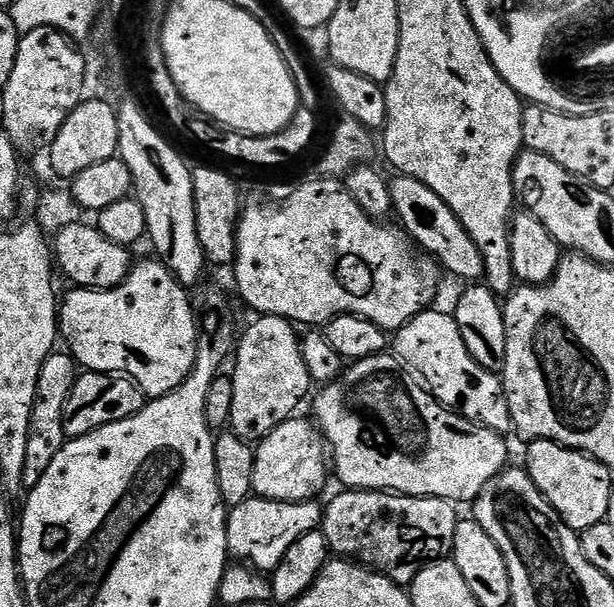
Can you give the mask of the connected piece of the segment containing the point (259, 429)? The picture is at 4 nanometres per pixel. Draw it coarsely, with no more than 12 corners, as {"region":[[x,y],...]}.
{"region":[[259,315],[233,351],[230,430],[264,439],[312,394],[296,324]]}

